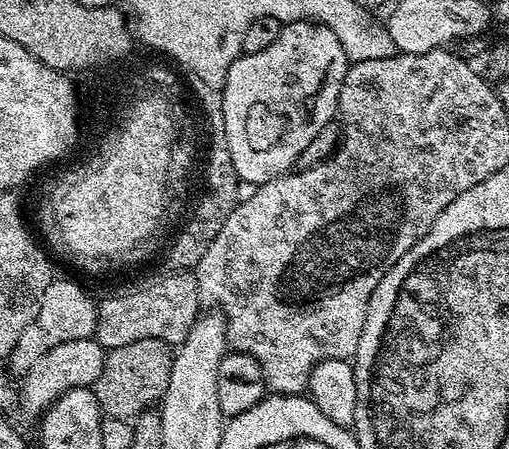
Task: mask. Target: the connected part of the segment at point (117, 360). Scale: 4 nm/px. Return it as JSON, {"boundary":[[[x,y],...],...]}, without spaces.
{"boundary":[[[144,339],[143,341],[131,341],[131,345],[119,345],[106,350],[103,361],[103,373],[93,382],[93,392],[101,406],[102,416],[110,419],[138,419],[144,411],[150,410],[154,405],[160,404],[165,396],[167,381],[171,381],[171,365],[175,351],[170,344],[158,339]]]}

